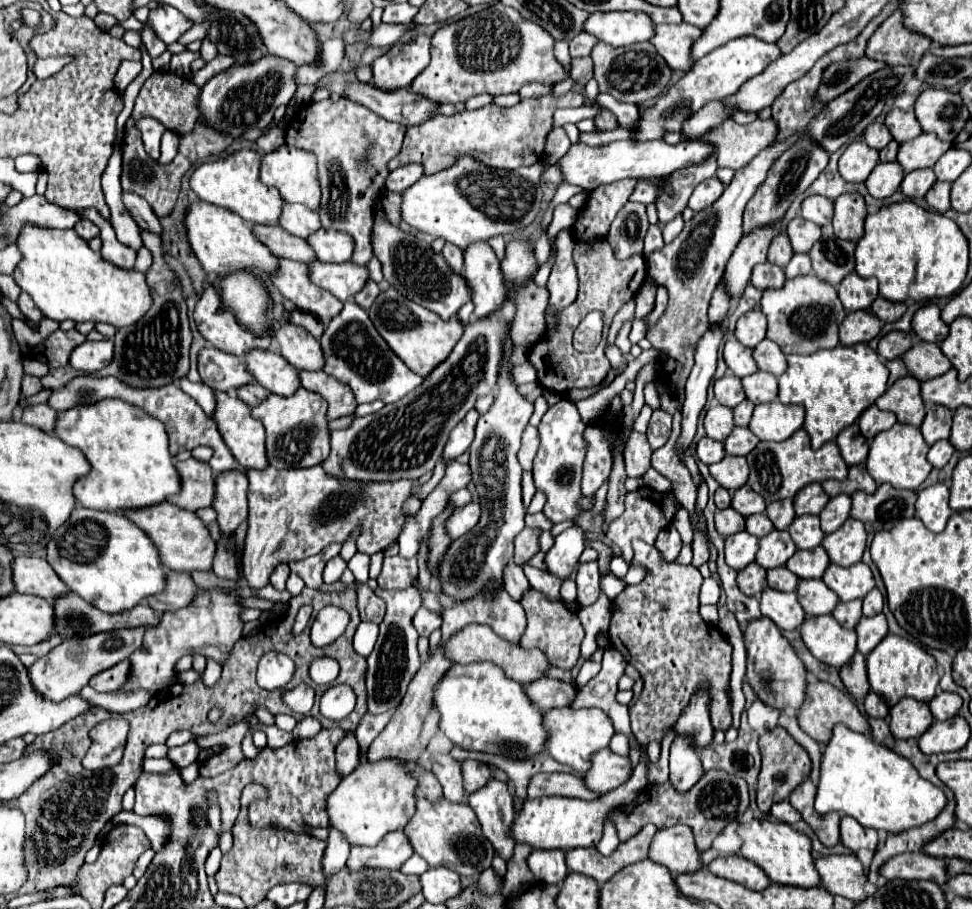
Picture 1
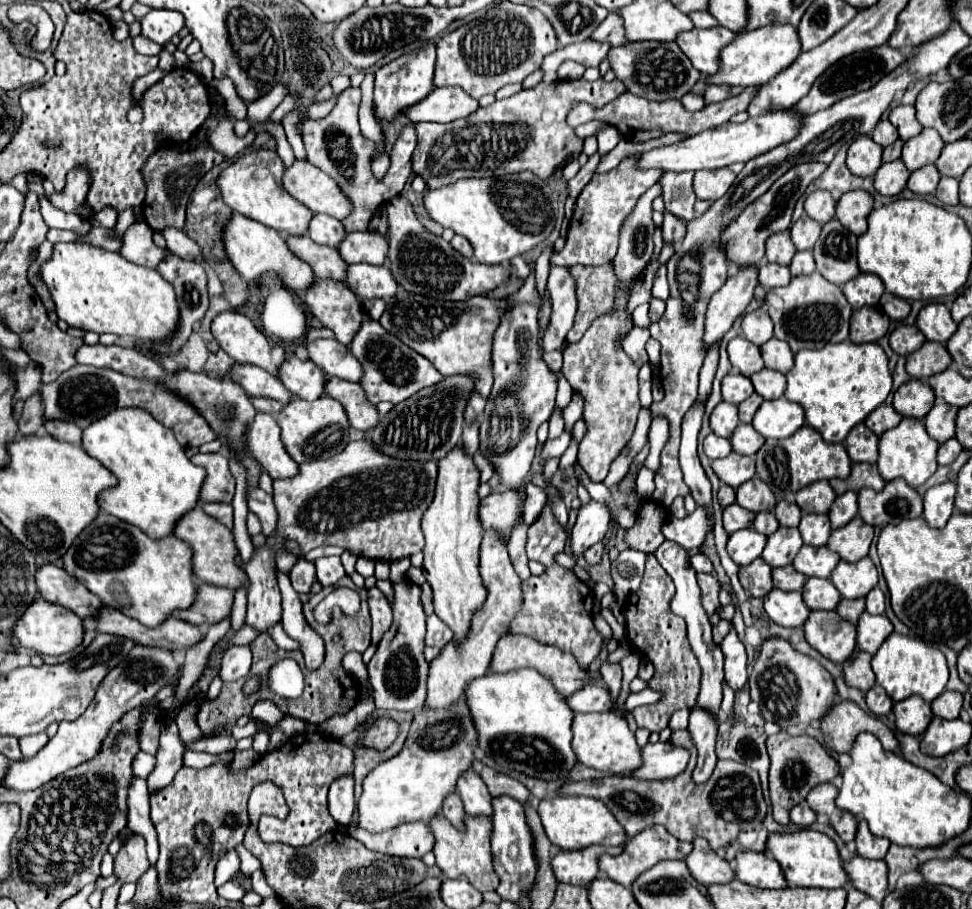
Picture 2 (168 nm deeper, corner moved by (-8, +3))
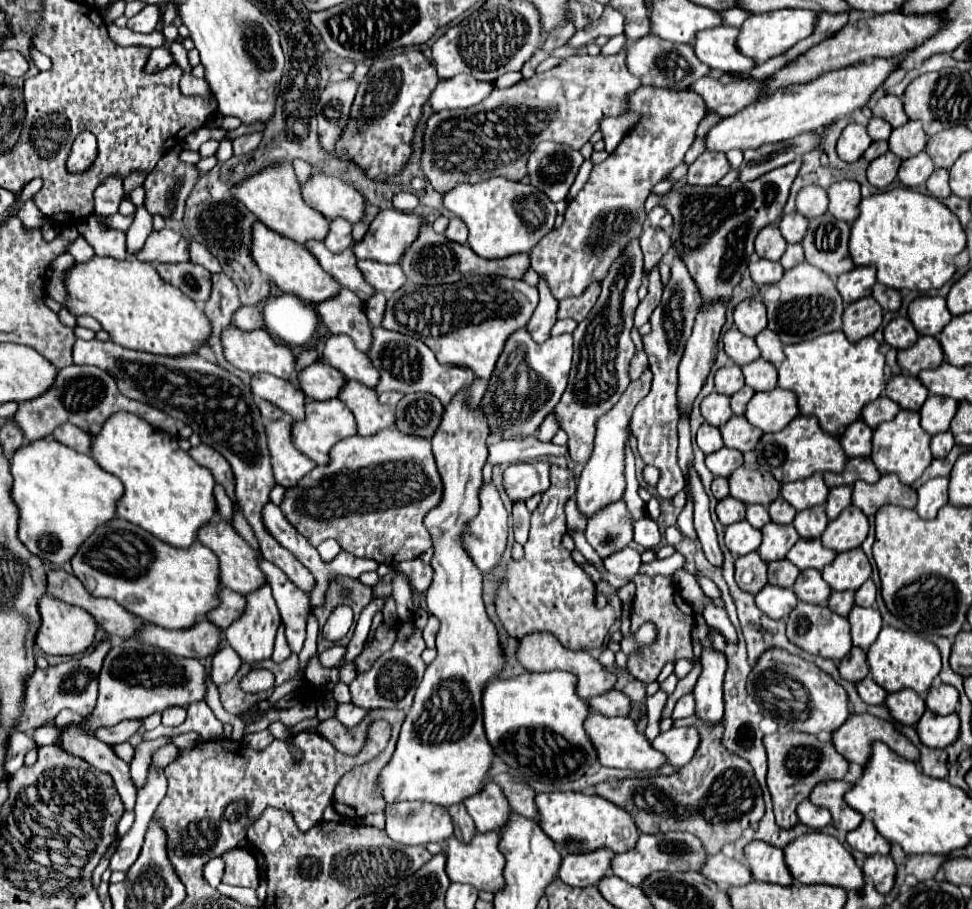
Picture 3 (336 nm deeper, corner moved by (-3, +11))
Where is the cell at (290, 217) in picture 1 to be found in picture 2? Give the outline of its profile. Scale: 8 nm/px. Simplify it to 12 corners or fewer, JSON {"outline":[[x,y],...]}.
{"outline":[[313,214],[311,240],[337,246],[345,234],[339,220]]}

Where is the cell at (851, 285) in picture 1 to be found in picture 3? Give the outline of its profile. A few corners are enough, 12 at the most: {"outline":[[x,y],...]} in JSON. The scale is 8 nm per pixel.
{"outline":[[874,266],[838,276],[836,288],[846,304],[870,296]]}

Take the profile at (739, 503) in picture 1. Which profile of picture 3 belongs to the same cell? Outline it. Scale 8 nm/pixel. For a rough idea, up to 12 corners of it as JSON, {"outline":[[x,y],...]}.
{"outline":[[758,464],[728,476],[730,496],[768,506],[780,482]]}

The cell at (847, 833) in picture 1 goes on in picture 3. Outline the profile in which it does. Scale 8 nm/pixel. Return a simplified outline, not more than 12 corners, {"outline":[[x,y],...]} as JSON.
{"outline":[[872,820],[848,832],[852,850],[866,856],[888,854],[890,842],[878,834]]}

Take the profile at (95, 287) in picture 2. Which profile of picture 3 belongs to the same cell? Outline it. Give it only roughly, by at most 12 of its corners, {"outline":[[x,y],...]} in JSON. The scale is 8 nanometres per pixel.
{"outline":[[94,256],[66,276],[66,306],[112,342],[196,354],[200,304],[152,264]]}

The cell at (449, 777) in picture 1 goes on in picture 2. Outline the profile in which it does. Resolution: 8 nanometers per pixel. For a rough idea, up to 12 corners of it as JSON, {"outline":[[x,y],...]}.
{"outline":[[473,770],[457,780],[469,816],[491,816],[491,794]]}

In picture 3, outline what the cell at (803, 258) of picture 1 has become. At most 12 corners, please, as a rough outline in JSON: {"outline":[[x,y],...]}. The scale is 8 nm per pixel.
{"outline":[[790,244],[780,258],[782,268],[804,262],[804,250],[800,244]]}

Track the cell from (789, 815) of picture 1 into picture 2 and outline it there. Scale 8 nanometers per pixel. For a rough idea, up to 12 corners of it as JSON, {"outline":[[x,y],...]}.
{"outline":[[805,802],[791,808],[791,822],[809,828],[817,814]]}

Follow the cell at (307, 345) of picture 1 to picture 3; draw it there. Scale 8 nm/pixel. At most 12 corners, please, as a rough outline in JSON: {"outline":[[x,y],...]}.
{"outline":[[350,336],[328,338],[324,360],[372,390],[380,382]]}

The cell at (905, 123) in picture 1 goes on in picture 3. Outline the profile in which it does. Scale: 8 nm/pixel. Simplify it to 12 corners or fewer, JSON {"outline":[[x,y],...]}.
{"outline":[[882,96],[872,116],[884,118],[894,128],[908,122],[898,96]]}

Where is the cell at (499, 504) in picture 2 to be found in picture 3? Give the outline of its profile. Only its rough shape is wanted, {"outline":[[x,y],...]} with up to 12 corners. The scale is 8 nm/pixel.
{"outline":[[550,462],[508,466],[510,500],[526,500],[550,488]]}

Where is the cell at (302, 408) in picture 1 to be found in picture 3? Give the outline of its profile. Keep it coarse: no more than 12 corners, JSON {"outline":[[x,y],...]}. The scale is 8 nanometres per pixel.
{"outline":[[308,400],[292,440],[316,464],[356,434],[354,414],[338,400]]}

